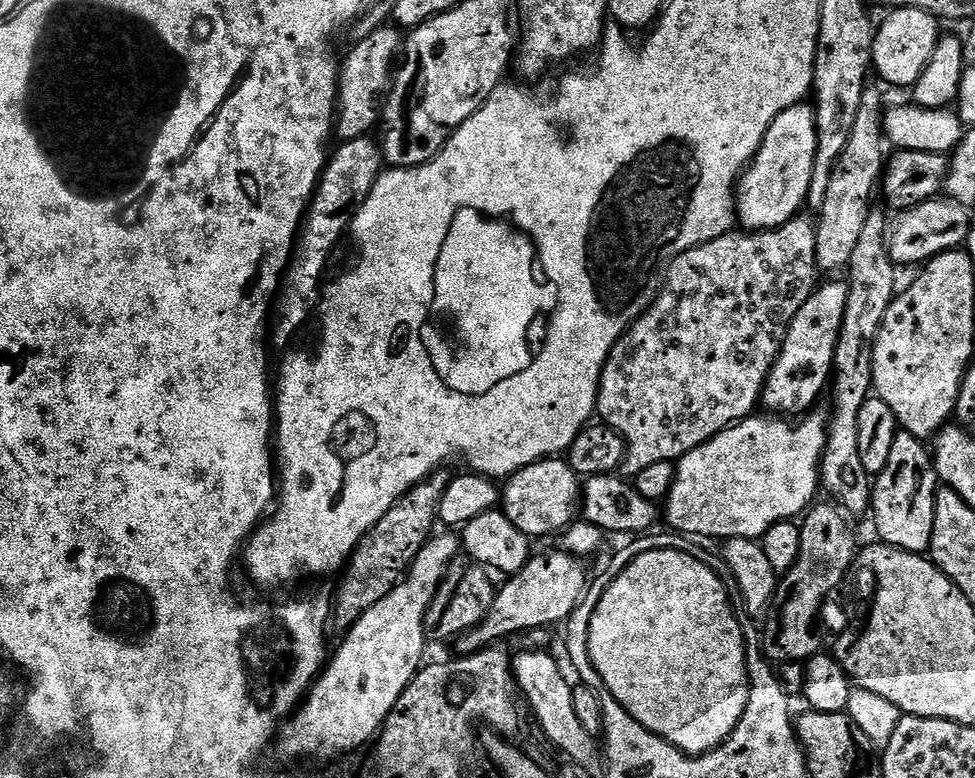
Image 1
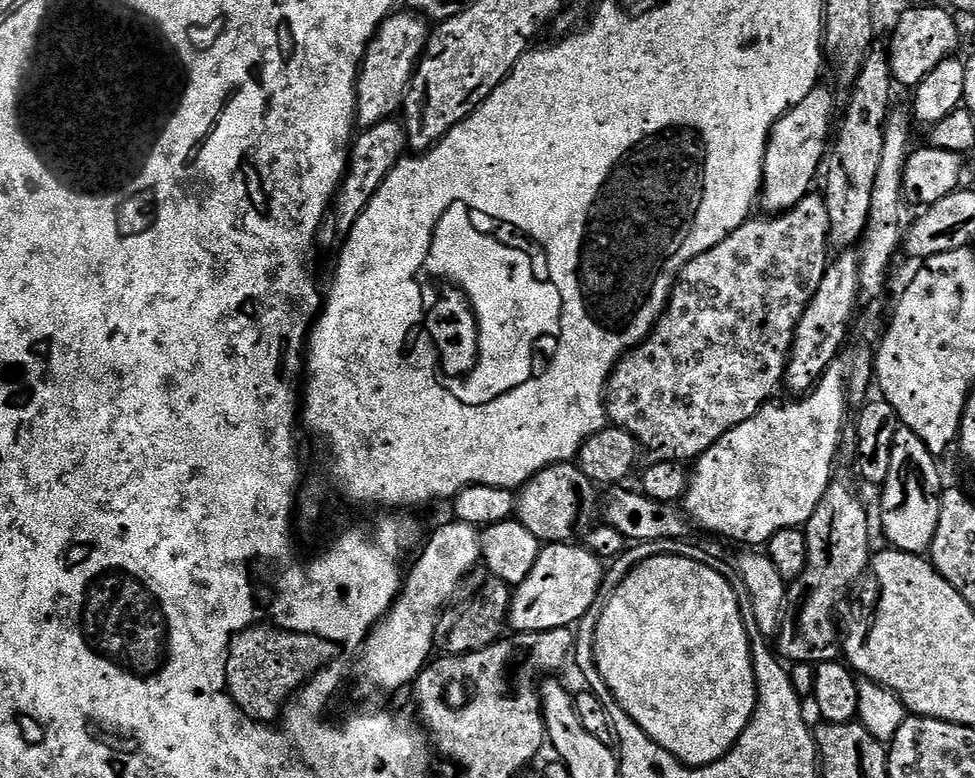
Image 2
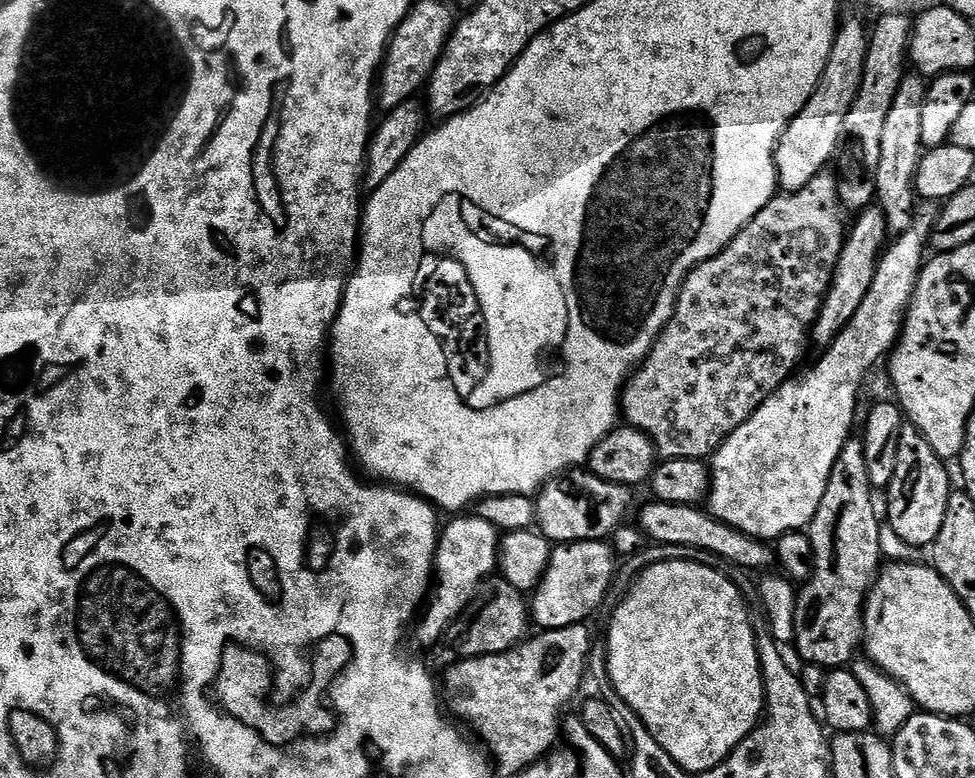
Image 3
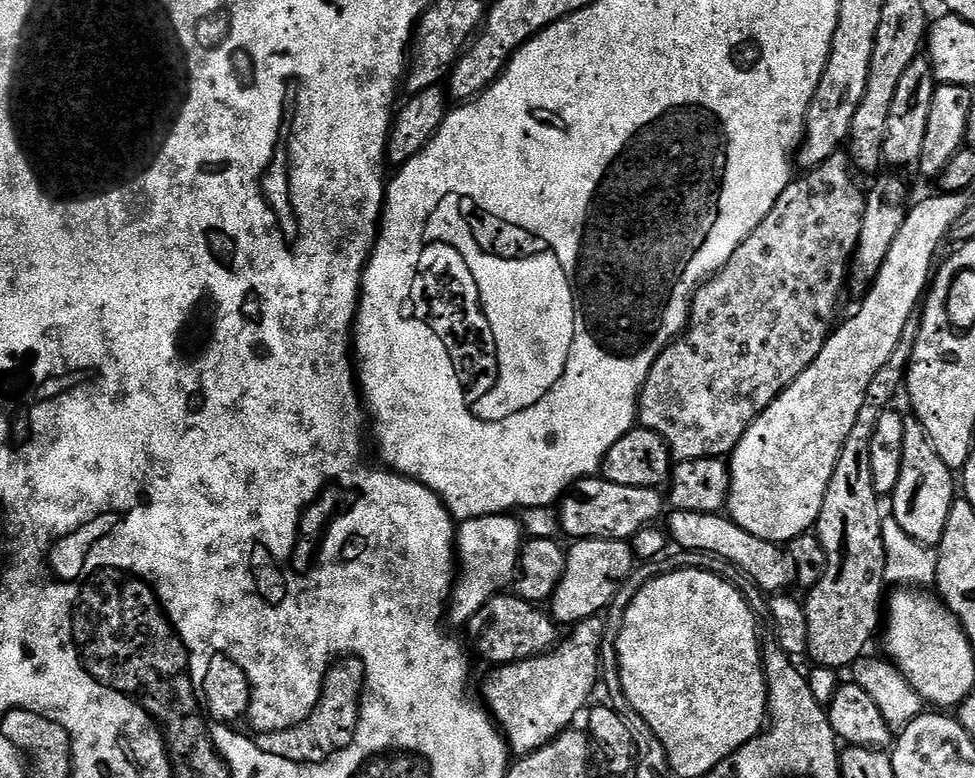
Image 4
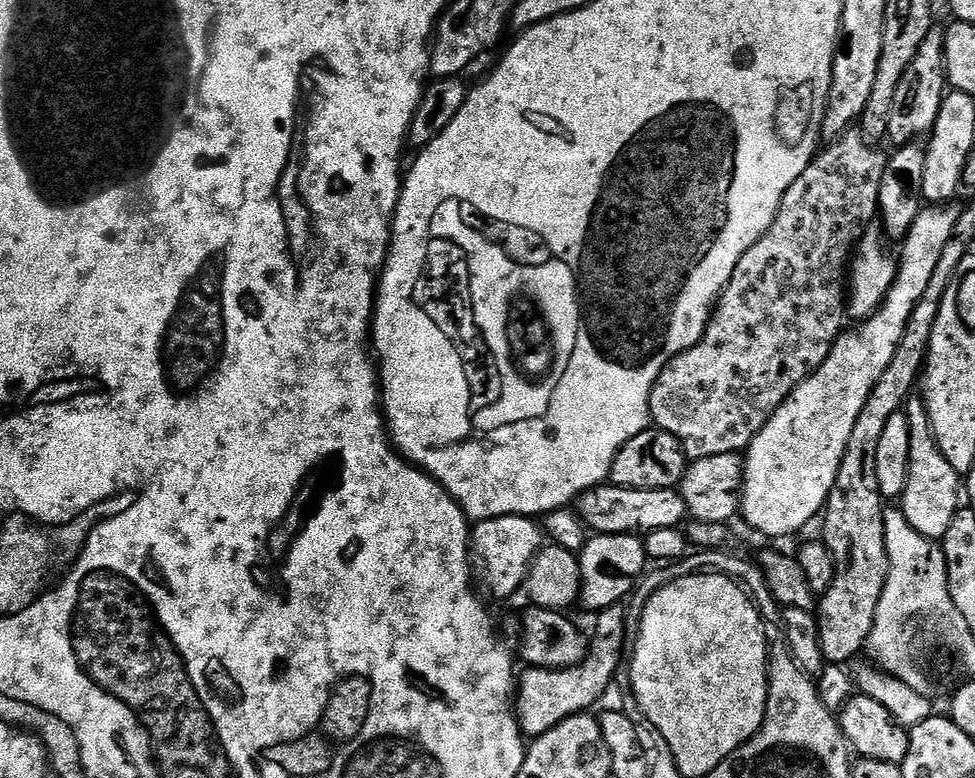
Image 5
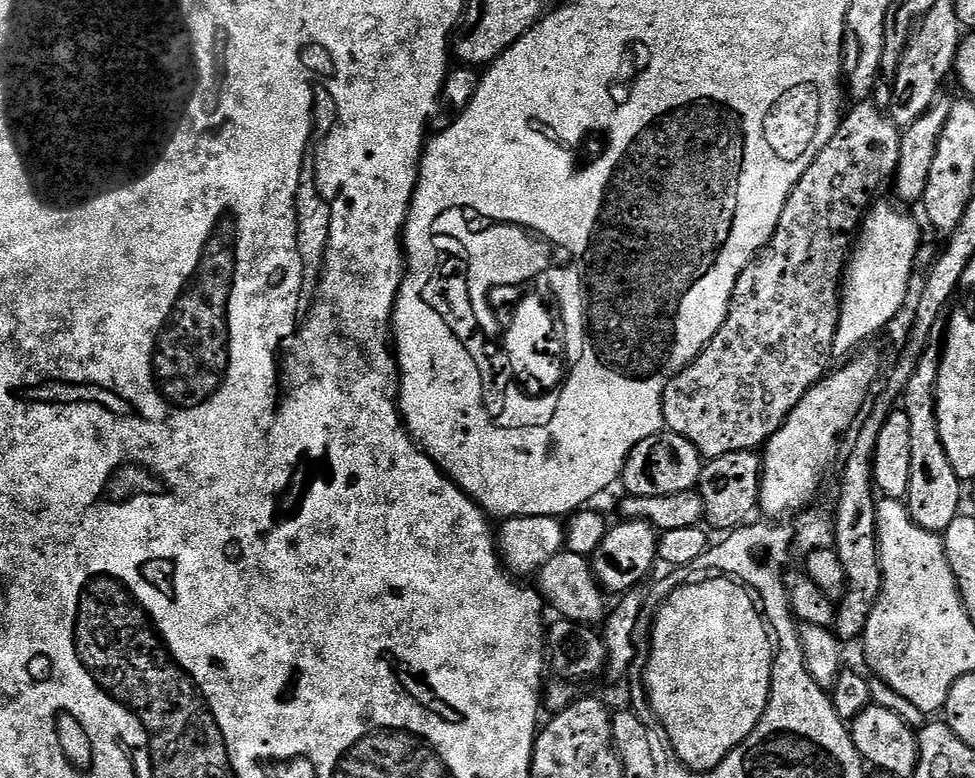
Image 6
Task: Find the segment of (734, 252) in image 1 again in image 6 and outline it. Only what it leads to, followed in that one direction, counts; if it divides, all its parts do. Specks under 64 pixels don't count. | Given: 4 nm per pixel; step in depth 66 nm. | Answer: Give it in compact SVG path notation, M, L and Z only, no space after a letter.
M856 102L851 105L852 109L850 109L851 107L847 109L846 115L841 119L840 129L834 134L834 138L820 151L818 158L814 158L814 162L806 170L806 174L802 174L802 178L789 194L786 206L782 210L780 224L774 235L768 240L767 246L757 252L756 257L746 266L746 270L742 270L742 274L734 286L734 294L728 307L726 322L722 322L716 337L704 347L702 354L698 354L695 362L684 367L666 386L664 391L664 423L667 431L682 434L682 438L694 442L694 446L700 451L701 456L708 460L713 460L722 454L730 454L731 452L756 450L767 444L769 438L786 422L786 418L792 413L794 406L798 406L798 402L802 402L802 398L806 393L817 382L824 379L830 368L828 363L833 363L832 347L834 346L834 338L840 321L842 281L848 261L858 239L864 217L867 216L868 209L872 207L877 199L878 193L876 191L887 180L889 183L896 175L896 167L900 161L900 151L902 150L902 142L900 141L902 130L885 109L883 112L878 105L872 103Z

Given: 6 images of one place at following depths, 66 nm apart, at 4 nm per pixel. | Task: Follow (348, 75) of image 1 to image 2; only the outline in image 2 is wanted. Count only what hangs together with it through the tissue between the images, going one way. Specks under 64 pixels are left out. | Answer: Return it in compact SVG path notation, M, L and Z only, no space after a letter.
M393 11L378 26L360 64L360 78L356 82L356 123L361 129L391 120L403 109L404 95L408 93L412 75L428 44L429 21L418 12L400 11Z

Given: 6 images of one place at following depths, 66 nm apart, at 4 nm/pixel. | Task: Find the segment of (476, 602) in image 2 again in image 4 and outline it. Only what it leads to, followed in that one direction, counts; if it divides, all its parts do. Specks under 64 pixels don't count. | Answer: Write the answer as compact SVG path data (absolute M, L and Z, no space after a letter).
M515 594L491 596L486 606L482 606L482 610L478 610L478 614L470 621L470 628L476 631L477 654L489 660L492 666L541 656L544 652L552 651L558 643L558 625L551 615L543 607Z

